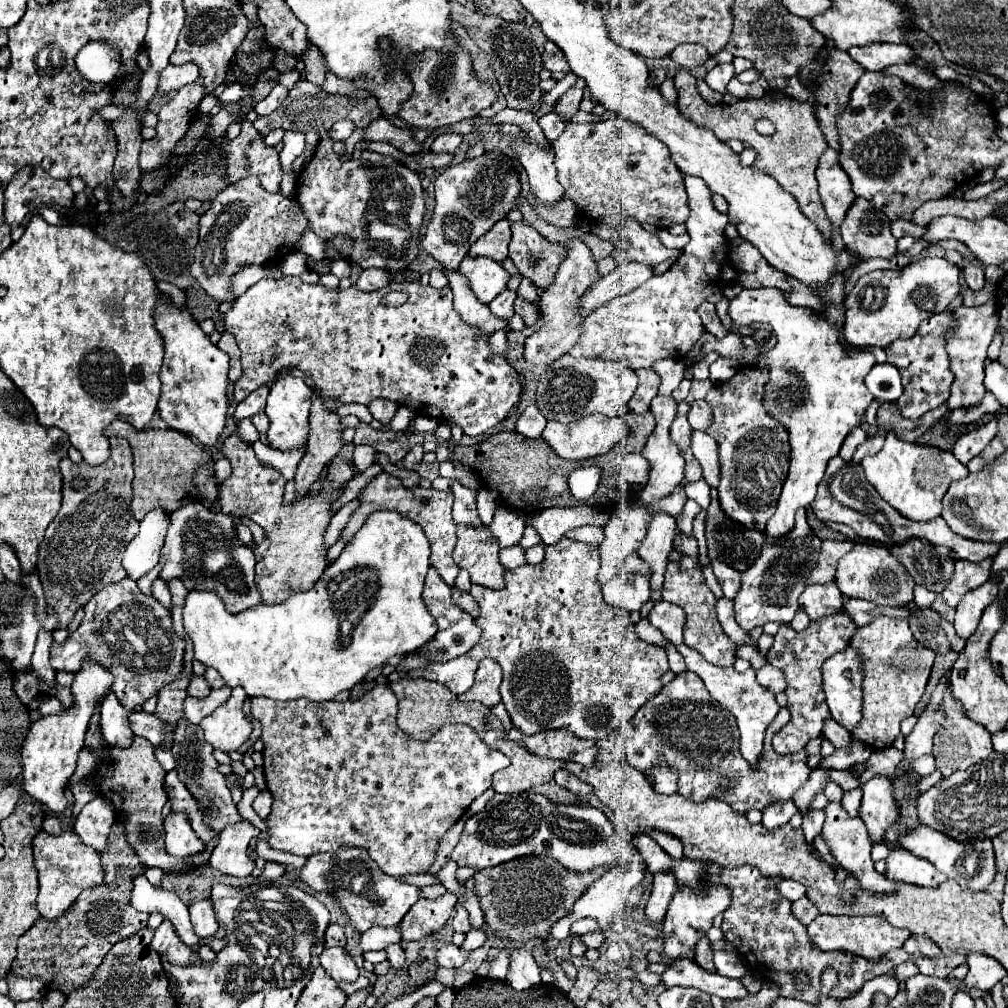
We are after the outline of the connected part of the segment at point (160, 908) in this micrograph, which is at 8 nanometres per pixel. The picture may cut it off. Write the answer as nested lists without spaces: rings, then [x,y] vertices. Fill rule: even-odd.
[[[141,874],[133,876],[131,906],[137,912],[145,912],[145,914],[159,912],[159,914],[163,914],[167,920],[173,922],[175,932],[179,932],[179,938],[187,946],[195,946],[199,942],[199,936],[193,932],[193,926],[189,922],[189,910],[181,902],[181,898],[175,892],[171,892],[171,890],[153,886],[147,880],[145,874],[143,876]]]

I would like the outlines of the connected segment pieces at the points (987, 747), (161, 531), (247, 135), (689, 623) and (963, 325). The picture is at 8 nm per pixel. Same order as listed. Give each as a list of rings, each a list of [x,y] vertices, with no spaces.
[[[947,686],[947,692],[943,694],[939,710],[945,714],[943,724],[939,726],[939,732],[935,732],[933,740],[933,756],[937,760],[937,768],[943,772],[943,776],[953,774],[955,770],[965,770],[971,764],[977,764],[979,760],[985,760],[991,752],[991,734],[983,728],[983,724],[973,724],[969,716],[963,712],[963,704],[959,704],[951,692],[951,686]]]
[[[161,508],[147,512],[147,516],[141,520],[139,534],[123,552],[123,568],[127,572],[127,578],[139,580],[157,566],[161,548],[165,544],[167,526],[169,516]]]
[[[249,124],[241,128],[241,134],[223,146],[227,152],[227,180],[237,182],[255,174],[267,192],[279,192],[281,162],[273,146],[263,142],[263,136]]]
[[[669,562],[667,564],[667,572],[665,572],[665,582],[663,582],[661,596],[667,602],[679,604],[685,610],[685,614],[687,614],[685,628],[683,628],[685,644],[689,648],[695,648],[711,664],[717,664],[717,666],[733,666],[733,662],[735,662],[735,654],[733,654],[735,652],[735,644],[723,632],[721,624],[717,622],[717,616],[715,616],[715,596],[709,590],[709,586],[705,584],[705,578],[703,578],[701,570],[699,568],[679,570],[677,566],[679,566],[677,562]]]
[[[989,300],[983,306],[975,306],[975,308],[965,308],[965,306],[957,306],[953,310],[953,326],[947,332],[947,342],[945,342],[945,350],[949,354],[949,362],[951,362],[951,372],[953,372],[953,384],[951,384],[951,396],[947,400],[949,411],[961,406],[973,406],[977,404],[983,394],[983,372],[985,372],[985,360],[987,360],[987,346],[993,340],[995,328],[999,322],[999,310],[995,300]]]

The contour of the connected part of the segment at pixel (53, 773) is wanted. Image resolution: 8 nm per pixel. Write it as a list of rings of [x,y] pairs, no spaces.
[[[87,658],[83,660],[81,670],[75,674],[75,680],[71,684],[73,704],[69,708],[63,708],[55,716],[41,716],[37,722],[31,724],[27,738],[23,742],[23,784],[31,798],[45,804],[53,812],[63,812],[67,806],[65,798],[65,786],[71,774],[77,766],[77,754],[83,748],[85,734],[91,722],[91,716],[95,712],[97,702],[109,692],[113,684],[111,672],[97,664],[95,660]]]

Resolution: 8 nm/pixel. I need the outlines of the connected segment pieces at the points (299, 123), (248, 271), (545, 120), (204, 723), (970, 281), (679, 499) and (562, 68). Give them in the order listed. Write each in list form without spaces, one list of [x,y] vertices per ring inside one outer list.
[[[299,80],[291,90],[289,90],[289,96],[287,100],[281,104],[279,110],[271,112],[269,116],[259,116],[255,120],[255,128],[267,136],[271,130],[275,128],[283,128],[283,130],[299,130],[299,132],[307,132],[311,128],[317,128],[321,138],[327,138],[327,132],[331,130],[331,126],[339,120],[351,120],[353,124],[359,124],[359,126],[367,126],[373,118],[381,116],[381,108],[377,104],[377,100],[373,96],[369,98],[363,98],[363,100],[353,100],[349,96],[343,96],[343,94],[327,94],[323,92],[319,86],[307,82],[307,80]]]
[[[251,264],[247,268],[239,268],[237,276],[231,278],[231,292],[233,292],[233,296],[235,298],[241,296],[247,288],[251,288],[251,284],[257,284],[267,274],[269,274],[269,270],[265,270],[261,266],[255,266],[255,264]]]
[[[547,112],[545,116],[541,116],[541,118],[539,118],[539,126],[543,128],[545,138],[547,138],[549,142],[555,142],[555,140],[561,136],[561,132],[565,130],[567,122],[559,120],[559,116],[557,116],[555,112]]]
[[[235,688],[225,704],[215,708],[209,716],[201,720],[201,728],[205,732],[205,740],[223,752],[237,750],[251,736],[251,720],[243,712],[243,700],[247,694],[243,688]]]
[[[973,258],[973,260],[963,260],[963,276],[965,276],[967,286],[973,288],[973,290],[981,290],[983,284],[985,284],[983,268],[981,268],[981,262],[979,262],[977,258]]]
[[[677,486],[677,488],[673,490],[671,496],[667,496],[667,498],[663,498],[663,500],[655,502],[651,508],[653,508],[653,512],[657,512],[657,510],[665,510],[665,512],[671,514],[671,516],[679,516],[679,514],[683,512],[685,502],[687,502],[685,490],[683,490],[681,486]]]
[[[547,42],[547,44],[545,44],[543,68],[547,68],[549,72],[563,72],[563,74],[569,72],[569,64],[567,64],[563,52],[561,52],[553,42]]]

